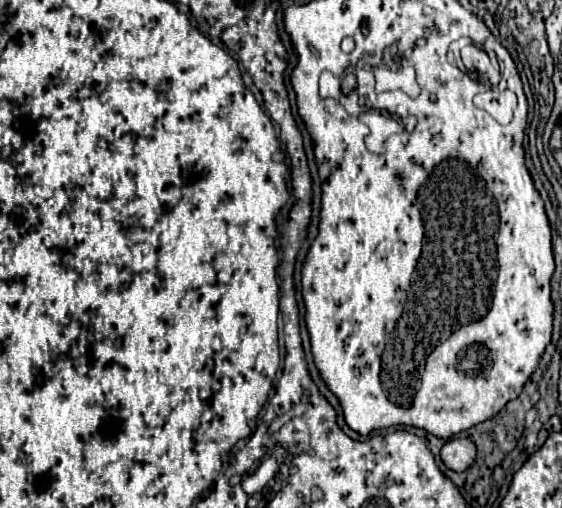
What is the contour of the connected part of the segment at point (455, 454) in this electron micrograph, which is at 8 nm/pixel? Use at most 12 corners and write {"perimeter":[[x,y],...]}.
{"perimeter":[[455,438],[443,446],[447,468],[463,472],[475,460],[475,446]]}

